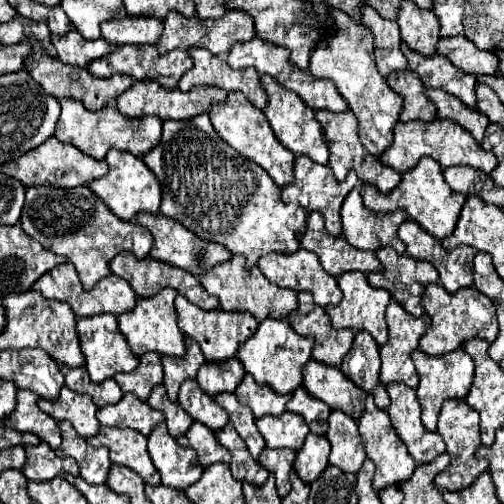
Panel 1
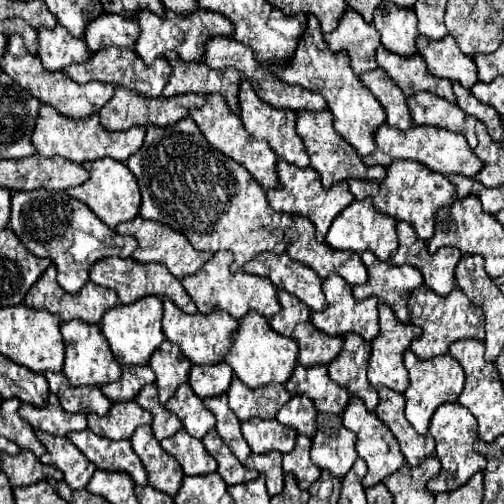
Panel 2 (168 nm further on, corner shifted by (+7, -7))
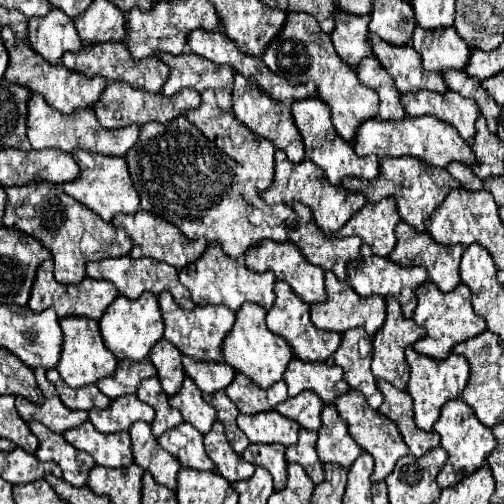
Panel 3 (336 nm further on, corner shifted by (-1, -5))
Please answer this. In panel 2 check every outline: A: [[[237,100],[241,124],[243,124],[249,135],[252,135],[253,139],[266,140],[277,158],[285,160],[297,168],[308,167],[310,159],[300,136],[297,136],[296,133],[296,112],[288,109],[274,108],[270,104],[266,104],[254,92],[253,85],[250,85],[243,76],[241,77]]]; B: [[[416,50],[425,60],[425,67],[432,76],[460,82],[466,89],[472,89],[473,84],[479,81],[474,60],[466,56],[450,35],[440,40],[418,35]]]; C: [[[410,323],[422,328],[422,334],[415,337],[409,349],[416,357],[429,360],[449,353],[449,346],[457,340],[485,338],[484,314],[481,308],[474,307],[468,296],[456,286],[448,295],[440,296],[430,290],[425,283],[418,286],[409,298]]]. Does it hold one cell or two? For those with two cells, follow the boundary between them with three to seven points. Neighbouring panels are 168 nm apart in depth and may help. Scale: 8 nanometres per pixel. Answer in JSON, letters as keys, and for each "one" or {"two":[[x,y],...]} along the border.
{"A":"one","B":"one","C":"one"}

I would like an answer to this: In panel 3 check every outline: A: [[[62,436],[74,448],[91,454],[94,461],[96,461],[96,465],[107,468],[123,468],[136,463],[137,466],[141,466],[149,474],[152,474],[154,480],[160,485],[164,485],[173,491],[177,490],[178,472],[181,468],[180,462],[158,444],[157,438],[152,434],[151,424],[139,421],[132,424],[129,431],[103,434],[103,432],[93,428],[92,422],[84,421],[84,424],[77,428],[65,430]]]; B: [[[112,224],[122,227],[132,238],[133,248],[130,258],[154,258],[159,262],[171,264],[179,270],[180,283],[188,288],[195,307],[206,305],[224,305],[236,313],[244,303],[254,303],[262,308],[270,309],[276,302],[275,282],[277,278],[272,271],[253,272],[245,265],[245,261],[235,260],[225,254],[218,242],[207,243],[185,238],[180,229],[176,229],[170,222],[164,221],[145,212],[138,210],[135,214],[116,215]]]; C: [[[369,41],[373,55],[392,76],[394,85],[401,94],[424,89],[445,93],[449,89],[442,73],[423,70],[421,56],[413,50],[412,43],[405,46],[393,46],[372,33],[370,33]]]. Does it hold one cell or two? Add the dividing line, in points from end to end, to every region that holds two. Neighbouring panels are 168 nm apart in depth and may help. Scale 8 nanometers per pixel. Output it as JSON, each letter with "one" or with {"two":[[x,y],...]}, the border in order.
{"A":{"two":[[129,431],[131,454],[135,462]]},"B":{"two":[[209,243],[200,257],[179,270]]},"C":"one"}

